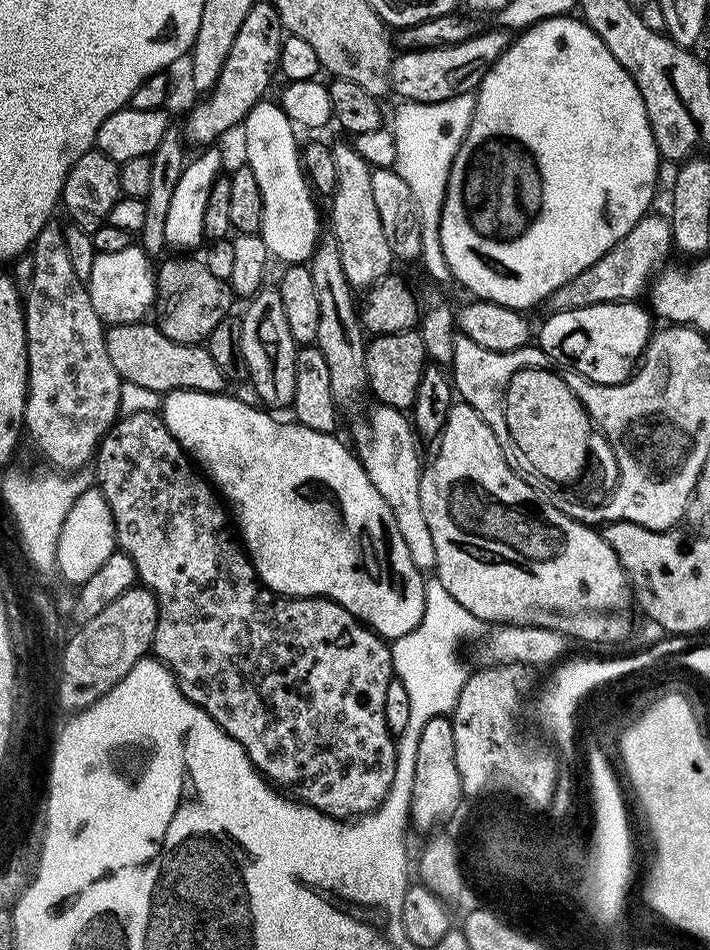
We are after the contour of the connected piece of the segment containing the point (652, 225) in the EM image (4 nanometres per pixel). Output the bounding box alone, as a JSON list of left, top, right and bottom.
[582,215,672,305]

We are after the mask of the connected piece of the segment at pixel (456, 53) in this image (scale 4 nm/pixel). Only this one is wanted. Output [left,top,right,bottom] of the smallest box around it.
[390,30,510,102]

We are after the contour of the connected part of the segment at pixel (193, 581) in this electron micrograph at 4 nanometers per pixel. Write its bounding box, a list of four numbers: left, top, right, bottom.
[94,412,397,820]

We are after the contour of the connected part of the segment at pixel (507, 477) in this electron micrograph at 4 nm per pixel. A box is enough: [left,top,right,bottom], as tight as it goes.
[420,402,630,626]

